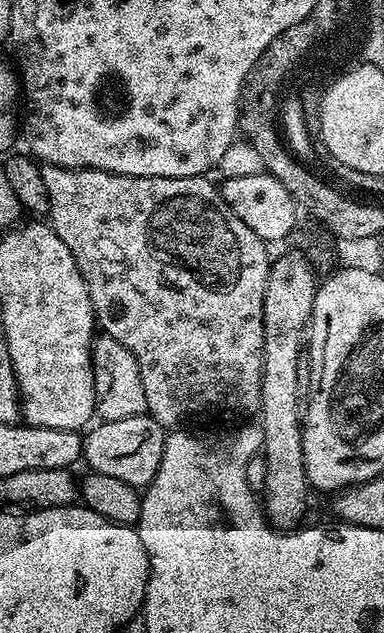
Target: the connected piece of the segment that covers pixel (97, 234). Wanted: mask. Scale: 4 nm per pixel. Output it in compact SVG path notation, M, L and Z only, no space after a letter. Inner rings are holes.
M48 165L42 166L41 172L43 173L43 181L47 185L47 193L51 197L47 222L52 227L53 232L59 237L59 241L63 241L63 245L67 245L67 249L71 249L71 257L75 257L75 265L79 265L79 273L83 273L83 281L87 285L87 293L91 297L96 326L104 334L110 335L115 341L119 341L119 345L123 345L123 349L127 349L135 357L135 361L139 365L141 380L143 381L143 393L147 397L147 414L155 421L159 421L161 427L173 429L180 424L177 423L180 419L189 419L192 415L205 415L208 411L230 411L233 415L239 414L240 411L260 412L261 378L263 377L263 293L267 289L267 277L269 276L269 265L271 262L270 248L255 233L251 233L251 229L247 229L247 225L243 225L243 221L239 221L239 217L235 217L235 213L231 213L227 201L223 201L218 184L216 182L212 183L212 178L204 175L192 175L191 177L116 175L110 171L87 171L75 167L51 167Z

